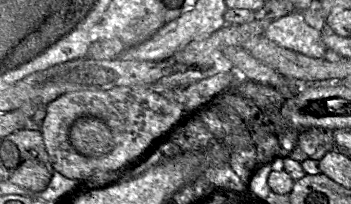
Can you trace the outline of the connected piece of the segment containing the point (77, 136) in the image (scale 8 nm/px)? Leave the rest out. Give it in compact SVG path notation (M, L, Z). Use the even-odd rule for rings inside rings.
M82 116L73 122L69 130L69 141L77 152L88 157L106 155L114 148L109 127L92 116Z

